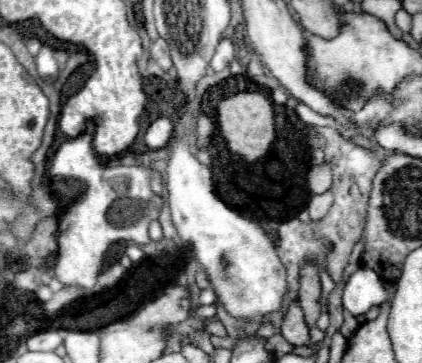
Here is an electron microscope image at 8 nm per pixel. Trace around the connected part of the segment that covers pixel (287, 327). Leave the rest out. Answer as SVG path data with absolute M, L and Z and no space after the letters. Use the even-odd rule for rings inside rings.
M292 304L288 308L288 314L284 318L280 334L294 346L306 346L308 344L308 326L304 322L304 314L298 304Z

